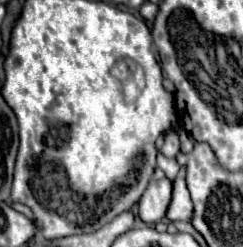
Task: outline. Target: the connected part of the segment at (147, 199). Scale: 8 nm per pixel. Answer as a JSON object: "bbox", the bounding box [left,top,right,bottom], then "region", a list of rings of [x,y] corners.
{"bbox":[138,179,172,223],"region":[[[160,179],[160,181],[150,181],[146,191],[142,193],[138,201],[138,215],[144,223],[156,223],[166,217],[166,209],[172,199],[172,181],[170,179]]]}

